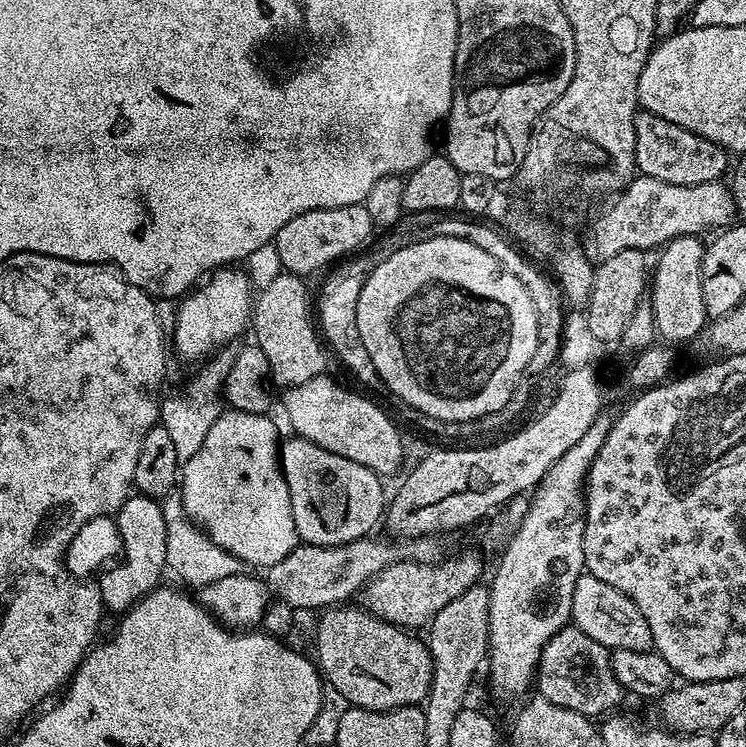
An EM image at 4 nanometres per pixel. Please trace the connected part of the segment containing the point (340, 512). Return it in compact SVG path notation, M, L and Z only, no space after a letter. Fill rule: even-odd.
M293 435L279 445L281 472L289 487L290 505L294 514L299 539L305 544L318 546L338 546L346 542L361 540L373 531L375 524L381 523L386 511L386 492L381 477L371 472L366 466L358 466L358 462L350 462L350 458L342 458L338 454L330 454L330 450L322 450L309 440Z

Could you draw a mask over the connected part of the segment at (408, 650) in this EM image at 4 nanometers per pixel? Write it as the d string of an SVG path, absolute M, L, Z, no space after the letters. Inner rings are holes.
M332 606L319 613L320 621L316 624L315 663L325 681L336 687L336 692L353 708L365 708L375 712L389 712L395 708L423 705L428 698L432 685L432 656L428 653L427 643L419 635L409 634L405 629L379 620L363 607Z

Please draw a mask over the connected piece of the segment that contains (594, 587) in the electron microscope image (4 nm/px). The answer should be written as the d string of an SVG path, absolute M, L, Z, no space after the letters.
M582 575L578 583L574 585L574 602L572 603L571 623L582 634L594 638L603 648L625 648L626 650L638 650L646 652L652 648L652 635L646 618L642 618L642 610L622 594L622 590L614 590L602 578L594 578L590 575Z

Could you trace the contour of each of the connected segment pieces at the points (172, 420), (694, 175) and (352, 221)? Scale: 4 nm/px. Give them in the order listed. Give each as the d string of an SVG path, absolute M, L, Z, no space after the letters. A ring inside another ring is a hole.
M237 341L225 344L223 348L217 349L207 359L207 362L183 388L182 391L161 401L159 425L169 433L173 441L173 447L183 464L201 449L205 441L207 431L217 421L224 411L223 389L226 375L230 374L241 345Z
M643 110L637 111L634 134L636 171L639 175L658 178L674 186L698 186L720 180L723 172L729 171L730 156L725 149L690 130L682 130L682 126L674 126L674 122L666 122L666 118L658 118Z
M351 204L315 208L306 214L298 214L298 218L290 218L290 222L286 222L282 230L278 230L274 243L283 271L308 278L311 272L323 273L329 266L359 253L373 236L374 225L370 218L370 210L366 210L363 204Z

